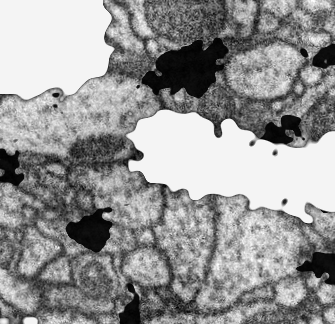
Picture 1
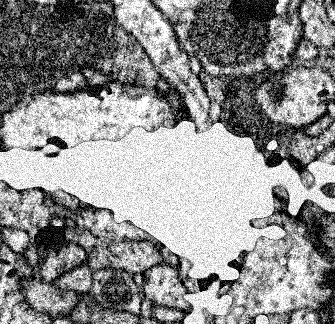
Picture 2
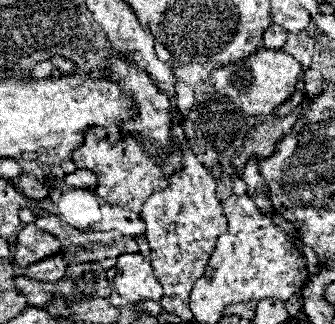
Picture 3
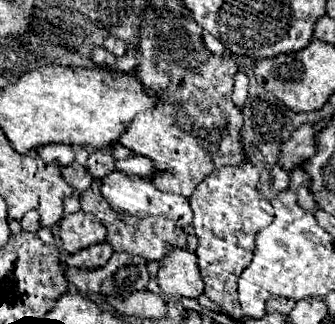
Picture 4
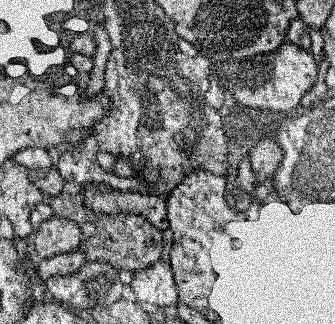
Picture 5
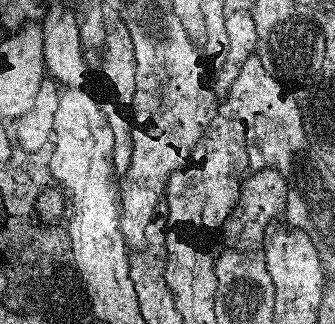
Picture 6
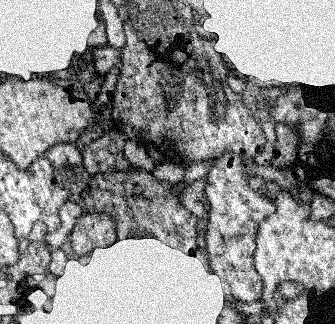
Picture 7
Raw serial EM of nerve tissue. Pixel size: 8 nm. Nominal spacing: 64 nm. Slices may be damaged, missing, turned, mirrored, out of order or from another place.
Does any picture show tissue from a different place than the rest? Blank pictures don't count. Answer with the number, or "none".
6

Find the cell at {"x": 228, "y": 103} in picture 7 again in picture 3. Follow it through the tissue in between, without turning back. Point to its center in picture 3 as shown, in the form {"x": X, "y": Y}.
{"x": 128, "y": 174}

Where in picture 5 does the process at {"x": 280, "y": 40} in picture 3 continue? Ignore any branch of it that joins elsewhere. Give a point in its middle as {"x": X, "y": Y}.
{"x": 298, "y": 34}

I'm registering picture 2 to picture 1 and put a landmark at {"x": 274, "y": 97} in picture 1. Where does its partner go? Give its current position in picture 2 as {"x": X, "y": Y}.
{"x": 309, "y": 122}

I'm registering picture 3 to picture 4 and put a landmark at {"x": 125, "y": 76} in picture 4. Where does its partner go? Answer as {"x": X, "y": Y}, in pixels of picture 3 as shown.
{"x": 74, "y": 89}

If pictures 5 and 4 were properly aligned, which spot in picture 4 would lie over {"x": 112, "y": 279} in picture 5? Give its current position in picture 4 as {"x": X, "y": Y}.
{"x": 137, "y": 274}

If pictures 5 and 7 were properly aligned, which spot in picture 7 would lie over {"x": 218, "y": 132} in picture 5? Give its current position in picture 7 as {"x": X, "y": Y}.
{"x": 241, "y": 113}

